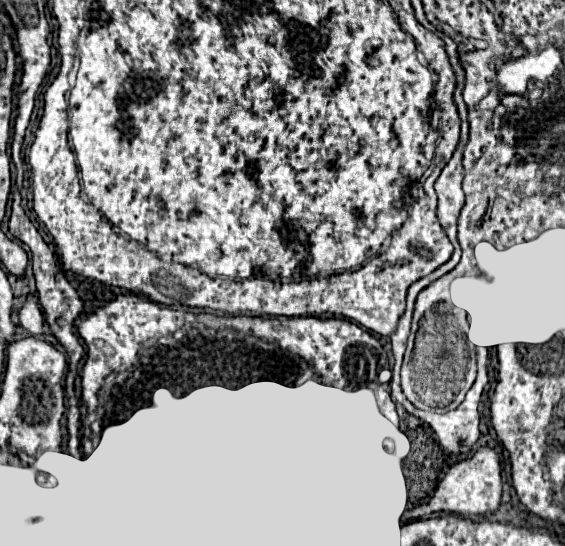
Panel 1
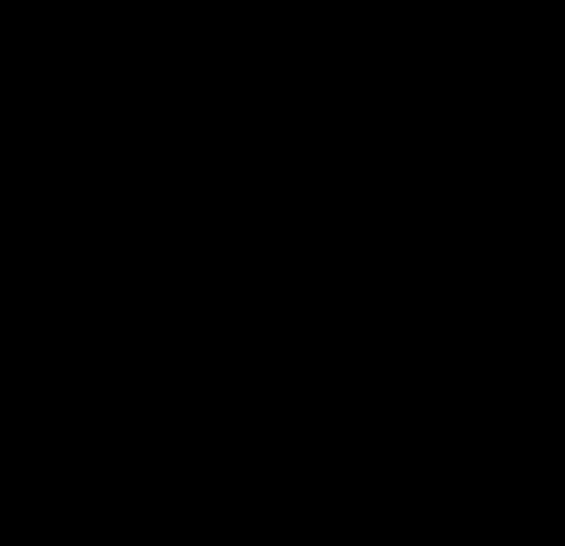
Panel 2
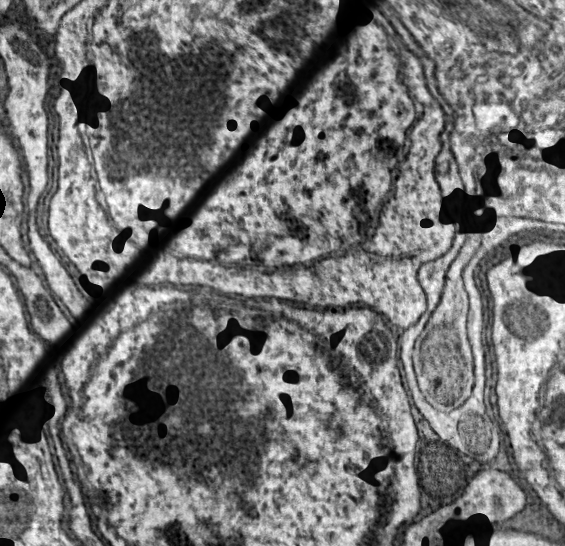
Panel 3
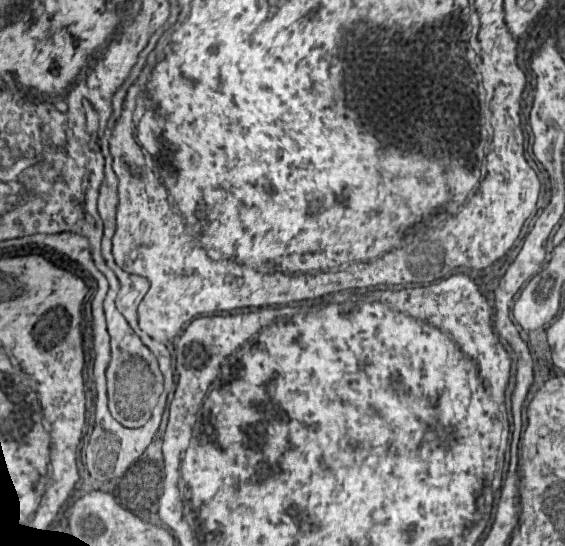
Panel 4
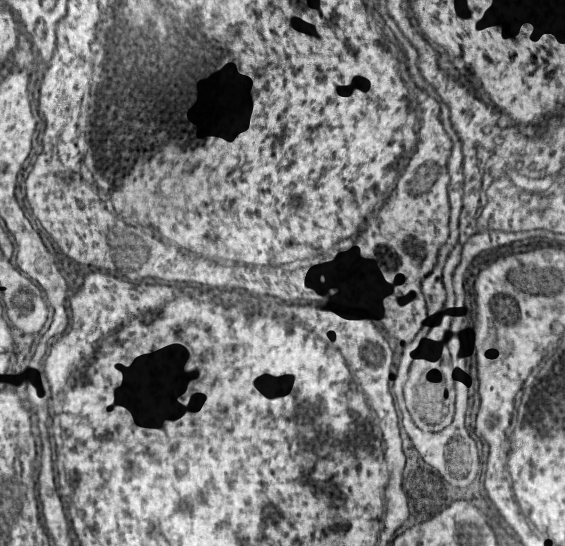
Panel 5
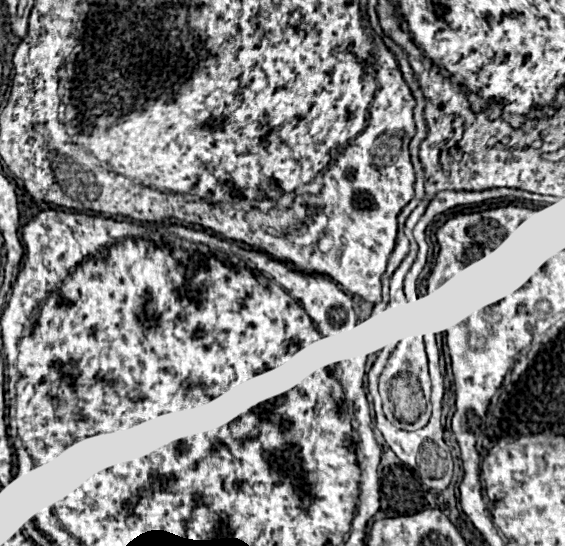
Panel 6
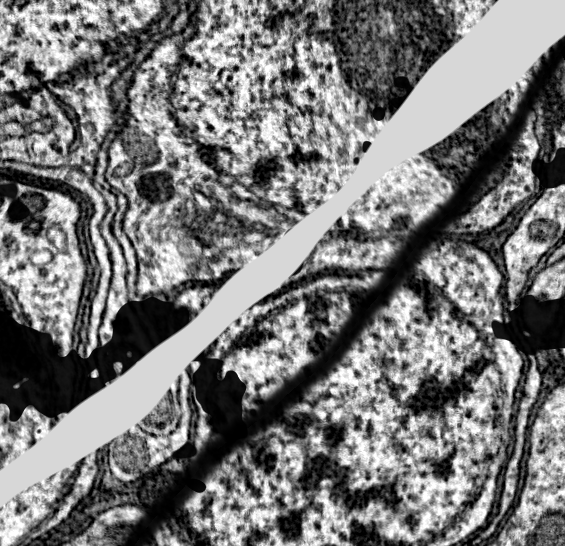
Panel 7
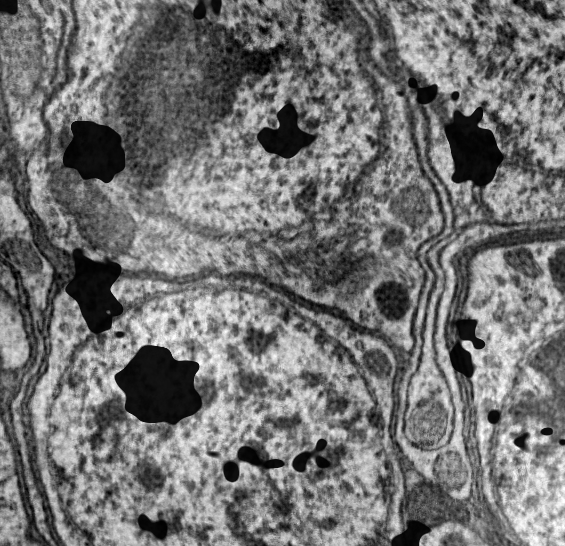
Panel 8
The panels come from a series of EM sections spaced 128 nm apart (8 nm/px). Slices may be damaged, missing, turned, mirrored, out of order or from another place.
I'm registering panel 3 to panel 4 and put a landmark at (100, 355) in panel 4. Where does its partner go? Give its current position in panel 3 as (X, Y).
(472, 338)

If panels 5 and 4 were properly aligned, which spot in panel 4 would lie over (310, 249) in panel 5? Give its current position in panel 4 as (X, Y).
(254, 249)

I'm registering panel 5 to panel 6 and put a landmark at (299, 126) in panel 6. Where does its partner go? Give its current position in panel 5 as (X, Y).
(330, 171)

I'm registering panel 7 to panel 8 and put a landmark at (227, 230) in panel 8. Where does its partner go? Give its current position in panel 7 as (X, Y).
(358, 218)

